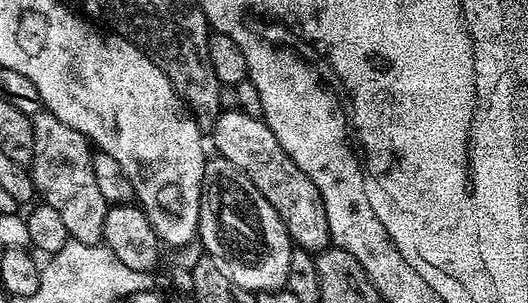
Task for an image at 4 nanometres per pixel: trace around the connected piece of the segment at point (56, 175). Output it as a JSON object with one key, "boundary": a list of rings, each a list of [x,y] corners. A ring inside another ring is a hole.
{"boundary":[[[47,110],[37,112],[32,117],[32,125],[34,126],[34,148],[30,171],[39,199],[45,204],[54,206],[54,210],[58,210],[58,215],[62,217],[62,223],[66,225],[71,239],[83,244],[100,244],[104,239],[104,223],[110,205],[106,198],[102,198],[102,190],[98,190],[98,178],[94,178],[92,165],[94,152],[88,137],[66,126],[66,122],[54,118],[54,114]]]}

